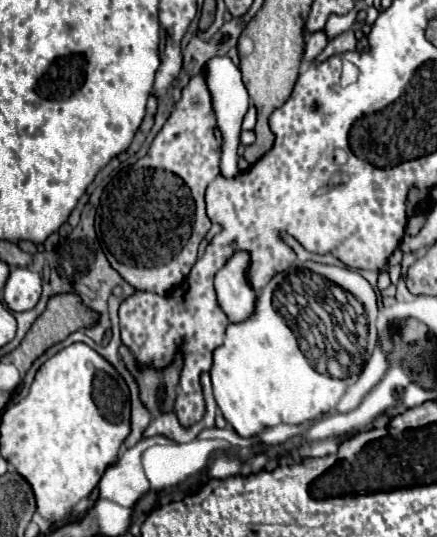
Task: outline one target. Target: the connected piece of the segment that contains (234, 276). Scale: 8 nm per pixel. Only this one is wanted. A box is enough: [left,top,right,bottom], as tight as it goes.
[214,253,256,323]

